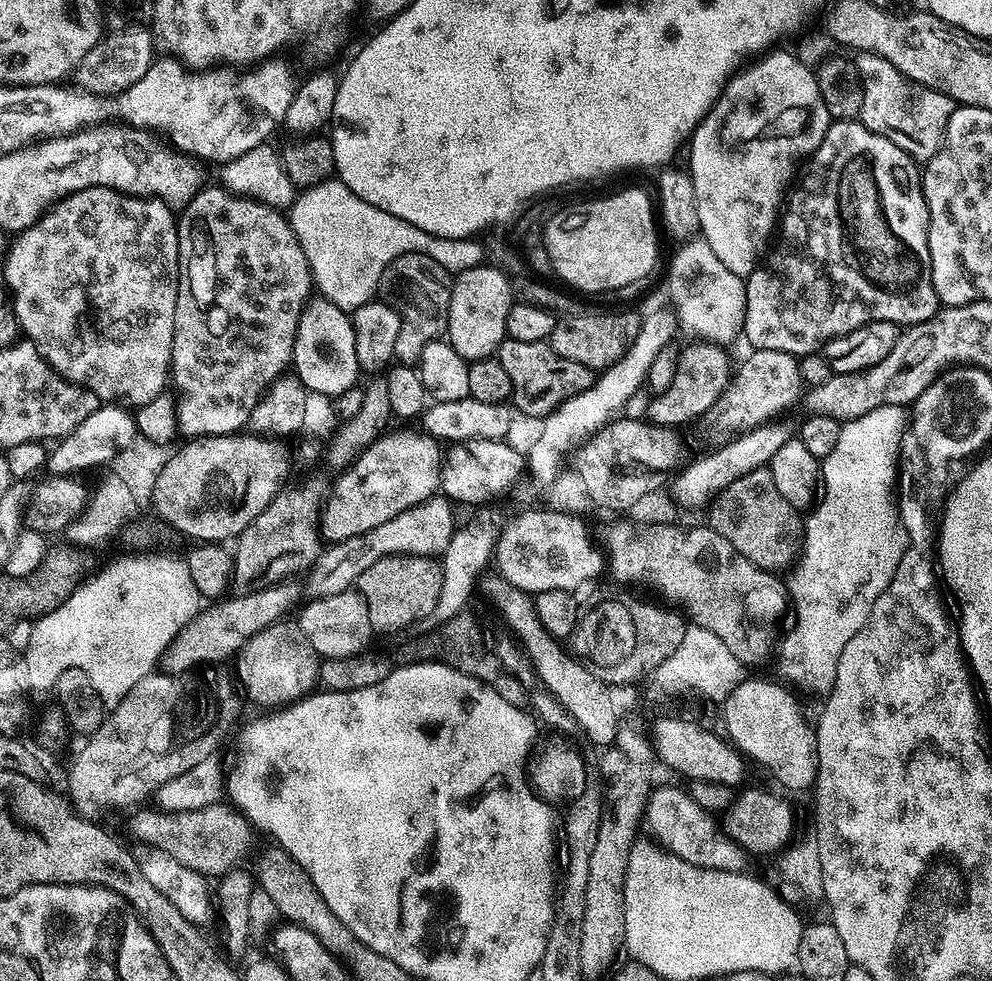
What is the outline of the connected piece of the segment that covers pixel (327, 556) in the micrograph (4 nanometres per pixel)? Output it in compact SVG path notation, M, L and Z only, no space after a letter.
M437 494L429 500L423 500L418 506L410 506L410 510L402 510L402 514L394 514L390 522L382 522L382 526L366 530L366 534L339 540L325 547L310 569L317 588L315 591L322 596L347 592L365 570L370 570L374 562L387 556L439 557L449 546L451 536L457 530L455 510L457 511L453 501Z

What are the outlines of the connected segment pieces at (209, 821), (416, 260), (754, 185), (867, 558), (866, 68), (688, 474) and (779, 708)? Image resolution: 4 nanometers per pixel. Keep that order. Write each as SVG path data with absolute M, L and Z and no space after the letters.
M227 803L211 804L202 810L172 812L140 812L132 820L132 828L141 841L173 855L183 866L200 872L205 878L219 878L241 867L252 852L254 830Z
M402 254L390 262L384 272L382 288L384 292L388 291L387 299L400 313L400 333L395 355L399 363L415 365L424 347L430 341L441 339L447 333L453 279L451 272L447 272L426 254Z
M776 50L765 51L760 56L765 55L761 60L754 61L749 68L741 67L728 77L728 84L721 89L720 96L690 137L693 150L686 165L694 182L694 198L698 202L699 233L710 244L719 261L743 278L747 278L761 263L769 247L768 239L771 236L773 239L777 231L778 217L786 200L786 189L793 183L796 163L811 157L833 121L826 110L826 102L822 102L815 71L791 51L772 51Z
M899 404L878 406L878 410L862 414L862 418L845 420L841 423L834 450L830 450L828 457L822 461L822 491L811 505L807 513L809 516L803 517L803 539L798 559L791 569L792 577L788 582L786 580L790 612L796 615L796 621L785 636L783 633L779 637L778 647L774 652L776 668L781 676L779 679L787 682L793 689L801 688L804 692L820 694L827 694L831 690L834 686L834 674L838 674L838 658L842 658L846 642L850 642L850 638L854 638L854 634L858 634L858 630L866 626L870 610L874 610L874 602L878 602L878 594L882 594L882 590L890 586L890 578L894 578L898 562L902 562L902 554L908 549L908 535L900 527L900 518L894 503L897 459L905 425L906 412Z
M861 52L855 61L864 79L862 110L858 117L860 123L874 130L874 134L890 138L894 146L906 150L913 160L926 162L944 143L944 131L950 122L950 114L958 106L956 101L938 90L930 90L906 78L902 70L873 52Z
M777 418L769 420L766 424L759 424L754 430L743 432L729 444L721 444L715 450L709 451L712 452L709 456L694 461L681 474L680 482L676 486L675 495L682 496L680 497L681 503L703 507L730 482L734 482L734 478L740 478L742 474L748 474L750 470L758 470L769 464L774 458L774 453L782 446L786 446L788 440L793 439L794 424L784 419L786 418Z
M750 676L737 686L722 704L725 735L747 759L766 766L786 789L811 789L817 776L815 729L806 722L794 694L774 682Z

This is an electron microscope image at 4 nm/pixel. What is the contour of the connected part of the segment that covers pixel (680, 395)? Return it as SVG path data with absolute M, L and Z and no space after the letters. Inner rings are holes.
M697 339L694 344L688 344L679 349L674 370L674 382L665 392L653 395L648 401L647 419L653 425L661 425L667 429L676 430L679 424L693 424L718 402L718 398L728 389L728 381L732 379L734 360L728 357L729 350L719 343L709 343Z

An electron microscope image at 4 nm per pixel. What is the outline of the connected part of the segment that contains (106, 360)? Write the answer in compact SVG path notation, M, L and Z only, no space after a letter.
M94 186L93 188L86 188L71 192L69 196L63 196L62 199L56 201L41 215L39 220L34 222L34 226L30 226L25 232L19 233L15 237L16 240L12 244L12 249L8 252L8 257L4 260L4 284L7 295L10 297L10 312L15 317L19 331L31 342L32 345L38 350L38 354L42 354L42 358L63 380L70 381L71 384L77 384L83 388L88 388L97 396L102 402L123 402L128 406L139 406L150 402L154 398L158 398L165 391L164 387L169 387L170 384L170 365L172 362L172 323L174 322L174 310L176 309L176 299L178 298L178 290L180 289L180 255L178 254L178 234L176 233L177 217L172 216L173 209L165 204L159 198L149 198L147 196L129 195L119 192L117 188L104 188L103 186Z

